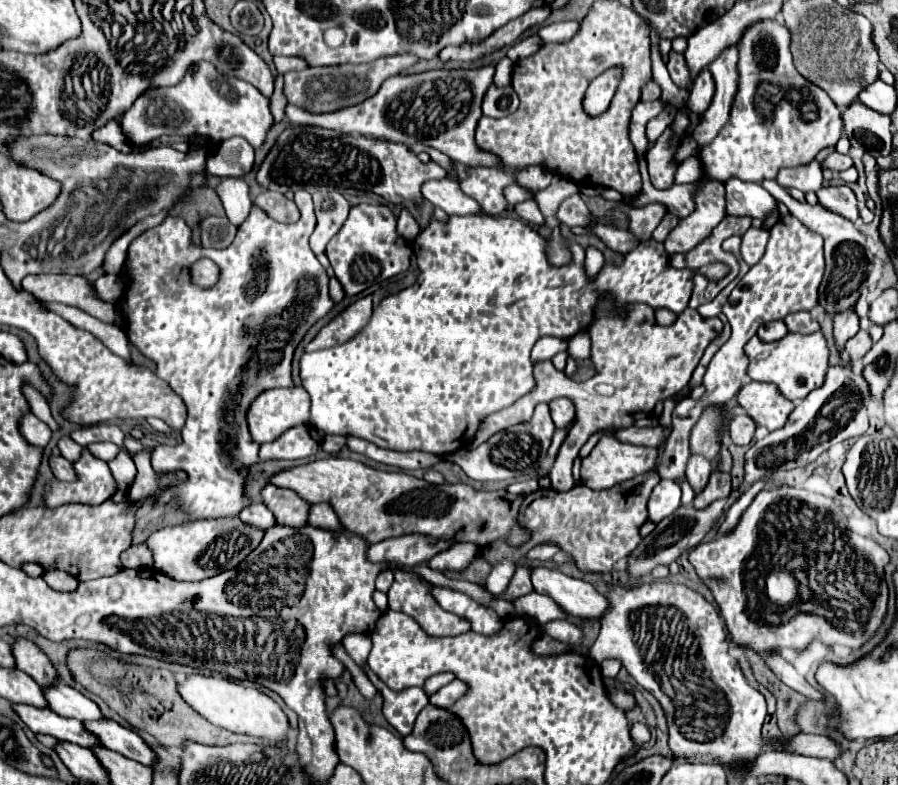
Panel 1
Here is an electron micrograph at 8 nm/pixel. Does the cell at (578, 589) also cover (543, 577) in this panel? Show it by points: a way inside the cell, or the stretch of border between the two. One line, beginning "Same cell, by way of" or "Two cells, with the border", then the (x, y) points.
Same cell, by way of (560, 577)

